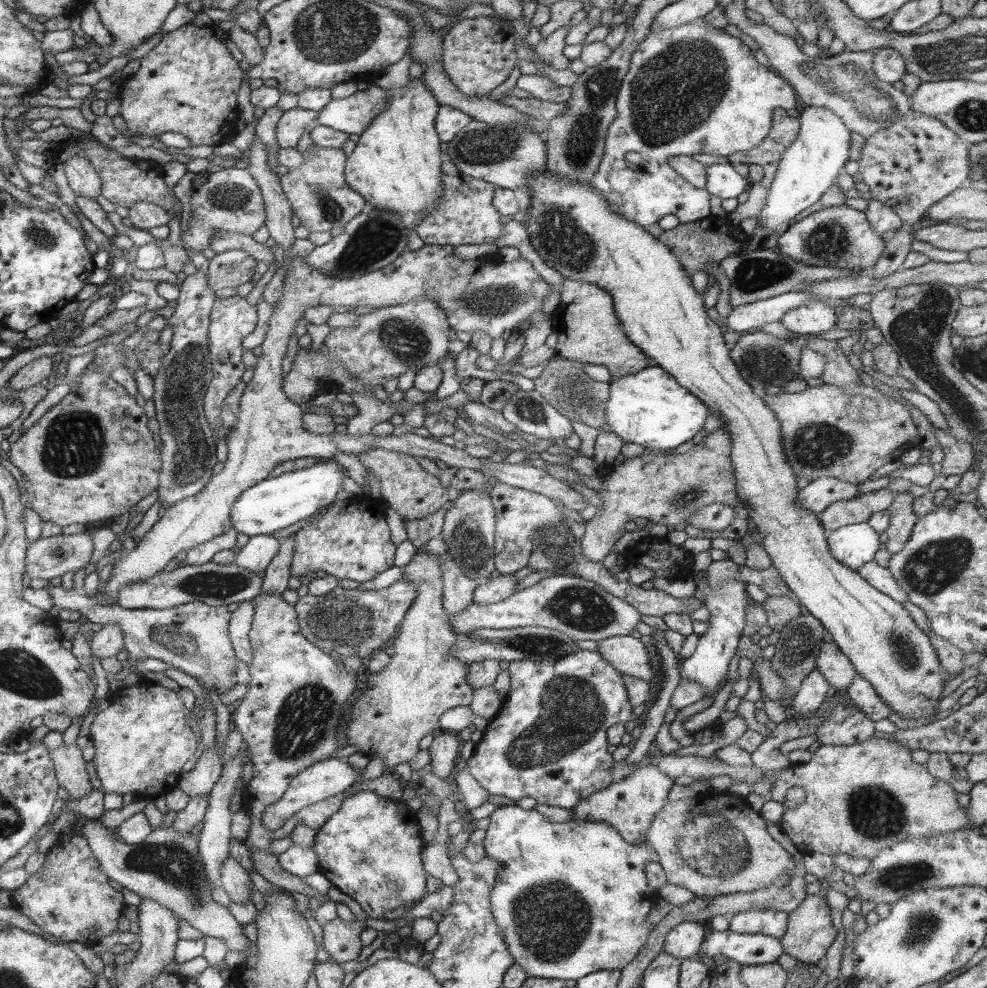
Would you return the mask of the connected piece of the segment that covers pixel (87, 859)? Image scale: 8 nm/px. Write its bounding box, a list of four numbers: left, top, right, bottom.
[13,830,123,946]

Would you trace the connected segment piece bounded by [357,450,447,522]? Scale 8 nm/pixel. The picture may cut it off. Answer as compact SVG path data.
M369 450L369 452L359 454L357 460L367 470L367 474L379 480L381 504L393 508L403 518L403 522L421 520L437 512L447 502L447 488L441 484L441 476L431 476L423 472L419 464L407 454L397 454L391 450Z

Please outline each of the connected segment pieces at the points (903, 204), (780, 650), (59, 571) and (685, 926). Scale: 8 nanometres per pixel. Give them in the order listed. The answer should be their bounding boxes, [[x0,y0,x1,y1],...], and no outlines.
[[857,110,971,278],[769,616,827,706],[25,534,93,580],[663,922,705,960]]

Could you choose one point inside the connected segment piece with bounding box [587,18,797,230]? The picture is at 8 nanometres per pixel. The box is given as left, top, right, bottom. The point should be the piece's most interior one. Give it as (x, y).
(693, 89)

